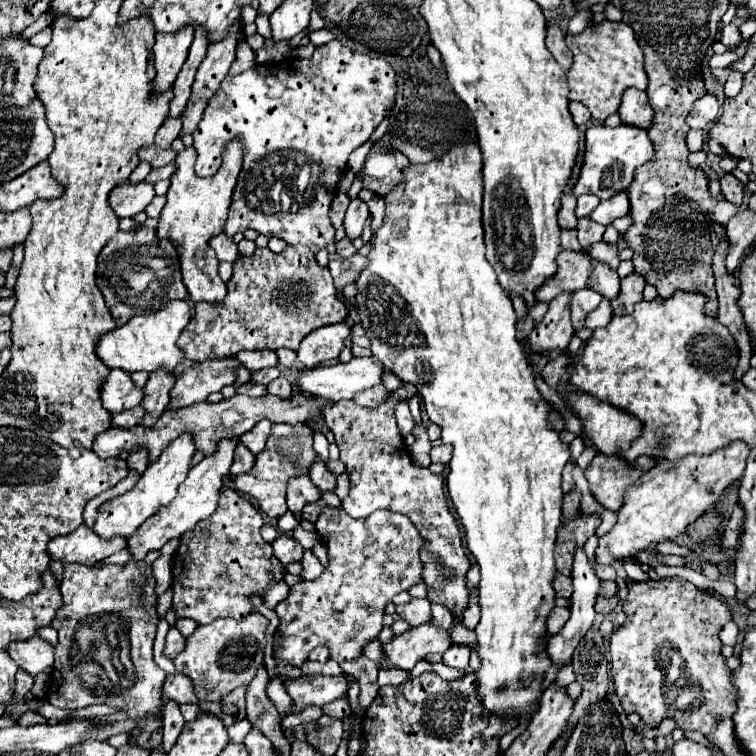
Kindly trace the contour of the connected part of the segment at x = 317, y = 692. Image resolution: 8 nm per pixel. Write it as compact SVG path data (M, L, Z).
M301 676L285 680L285 690L293 700L291 714L305 710L307 706L325 706L347 692L347 680L343 676Z

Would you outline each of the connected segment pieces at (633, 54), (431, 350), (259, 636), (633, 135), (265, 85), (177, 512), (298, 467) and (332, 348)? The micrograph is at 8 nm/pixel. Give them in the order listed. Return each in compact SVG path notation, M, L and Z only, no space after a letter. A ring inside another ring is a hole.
M601 22L585 28L577 36L567 34L567 46L573 52L573 66L567 72L569 100L585 104L597 122L619 110L623 92L627 88L647 90L647 74L643 70L643 50L639 48L633 30L623 22Z
M477 144L469 146L455 146L451 148L441 160L433 160L429 164L409 166L403 172L403 182L393 188L385 200L387 200L387 216L385 224L373 234L373 250L369 254L371 264L359 274L357 288L359 294L355 296L355 304L359 306L359 318L361 326L367 332L367 338L371 340L371 352L373 356L395 376L399 376L403 382L411 382L417 392L423 398L423 406L431 422L439 424L443 434L441 442L453 446L453 458L449 462L449 474L447 474L447 486L449 496L455 504L455 510L465 526L467 532L467 548L475 556L479 568L481 568L481 582L479 582L479 604L481 604L481 620L475 628L481 656L481 670L479 670L479 692L483 696L483 706L493 710L495 714L489 720L489 726L485 730L485 738L495 736L501 728L501 716L507 716L509 708L515 708L525 718L531 704L539 700L541 696L541 682L545 676L545 670L551 666L551 660L547 658L547 626L545 618L549 610L555 606L555 590L553 590L553 576L555 576L555 558L553 558L553 546L557 538L557 528L561 524L561 504L563 504L563 492L561 492L561 472L567 464L569 446L561 442L559 434L549 430L547 416L551 412L551 406L541 398L539 390L535 388L535 380L531 376L531 366L525 360L525 354L521 352L521 346L515 338L515 324L517 314L513 310L511 298L507 292L499 286L497 274L493 266L485 258L485 242L483 242L483 226L481 226L481 198L483 198L483 174L481 174L481 152ZM531 678L531 686L525 688L523 680Z
M251 612L243 620L219 618L207 626L197 626L197 630L185 640L185 650L177 654L173 664L179 672L193 680L199 700L221 700L237 686L247 686L257 668L263 664L267 624L269 620L263 614Z
M593 124L585 132L583 166L571 192L575 196L595 194L599 200L609 200L611 196L623 192L631 184L635 168L649 162L649 158L653 158L653 144L647 136L647 130L637 130L625 124L619 124L615 128Z
M335 40L335 46L315 48L309 60L287 58L277 64L259 64L239 76L227 76L209 100L203 112L203 120L193 132L193 146L199 152L199 177L215 174L221 164L221 150L225 148L227 140L239 138L245 148L243 170L233 190L233 200L223 232L227 236L235 236L237 232L253 228L267 238L277 236L289 246L303 244L313 252L319 252L329 242L333 242L335 230L329 222L329 204L335 196L337 182L345 170L349 154L359 144L367 142L383 120L385 110L395 100L395 90L395 72L385 60L359 54L345 46L341 40ZM299 176L307 178L305 184L303 180L299 182Z
M237 438L219 444L219 450L211 456L205 456L197 466L193 466L187 474L187 478L183 480L183 484L179 484L177 496L169 506L161 506L161 510L157 510L157 514L153 514L151 518L147 518L137 532L127 540L127 550L131 552L133 562L141 562L145 558L147 552L151 550L161 550L171 538L179 538L183 536L187 530L193 530L193 526L201 520L201 518L209 518L209 514L213 514L213 510L217 508L217 498L219 498L219 490L225 482L225 478L229 476L229 466L233 464L233 448L237 446Z
M273 424L265 448L255 456L255 464L249 472L231 476L233 486L239 494L247 494L255 500L259 510L269 518L279 518L285 514L285 488L289 478L297 478L309 472L315 464L313 450L313 428L307 424Z
M345 322L337 326L321 326L321 330L313 330L313 334L307 334L297 350L299 360L305 364L305 368L315 368L317 364L325 360L339 358L341 348L345 346L345 338L349 336L349 326Z

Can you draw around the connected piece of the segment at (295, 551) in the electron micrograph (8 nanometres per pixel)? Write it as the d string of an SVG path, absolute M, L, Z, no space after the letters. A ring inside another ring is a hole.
M281 534L281 536L273 542L273 554L275 554L275 558L279 558L283 572L287 572L287 564L301 560L301 556L303 556L303 546L301 546L297 540L293 540L291 536Z

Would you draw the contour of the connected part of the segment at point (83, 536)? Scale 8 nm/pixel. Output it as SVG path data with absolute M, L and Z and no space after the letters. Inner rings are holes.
M81 526L69 536L57 536L49 542L49 554L61 562L85 562L95 564L125 548L125 538L99 538L93 528Z

